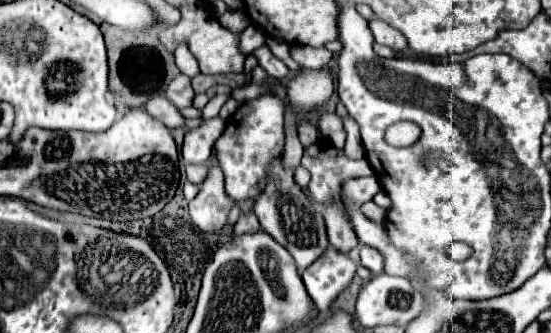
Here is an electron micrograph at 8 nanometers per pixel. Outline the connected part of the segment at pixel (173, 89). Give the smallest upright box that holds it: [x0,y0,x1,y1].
[164,73,194,109]

